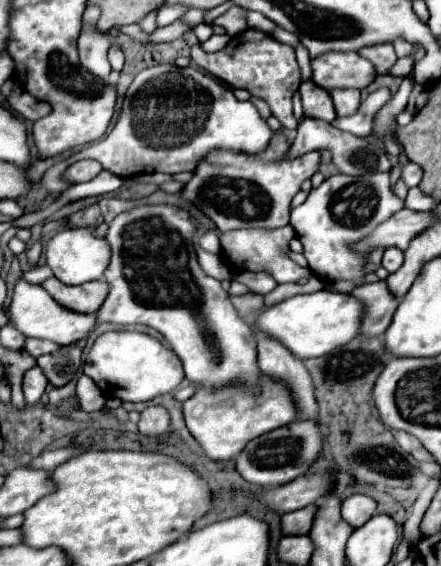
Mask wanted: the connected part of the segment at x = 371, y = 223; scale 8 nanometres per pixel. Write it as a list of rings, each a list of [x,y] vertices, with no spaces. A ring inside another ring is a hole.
[[[338,173],[312,189],[308,199],[292,209],[290,225],[304,245],[304,257],[316,277],[326,283],[350,281],[360,287],[364,285],[368,259],[356,259],[352,245],[366,239],[380,223],[390,219],[402,207],[404,203],[390,191],[388,175],[352,177]]]

